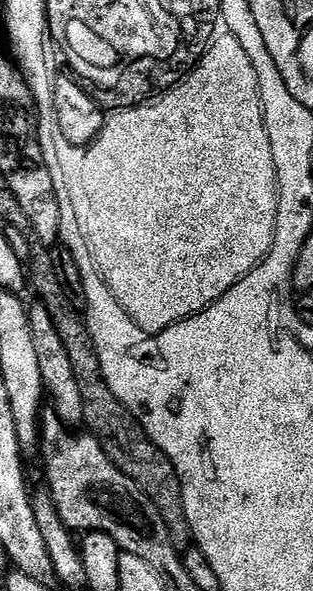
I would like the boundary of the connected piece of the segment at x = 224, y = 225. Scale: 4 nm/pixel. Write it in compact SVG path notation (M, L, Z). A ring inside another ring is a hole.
M224 38L220 40L216 47L214 56L204 61L204 66L188 80L188 84L184 84L180 90L176 90L176 114L174 108L168 110L166 102L154 106L154 98L146 98L146 102L132 102L132 108L127 105L125 108L120 106L108 106L108 104L94 104L98 116L106 116L106 122L98 124L98 138L96 140L86 140L86 144L74 144L74 152L76 154L66 154L66 148L60 148L60 144L48 144L48 150L52 157L53 167L56 169L57 177L60 179L60 189L68 192L68 200L72 200L72 212L76 212L76 224L80 224L80 232L84 232L84 241L88 244L88 252L92 256L92 260L96 264L96 268L100 272L100 276L104 280L104 284L108 284L108 288L112 292L112 296L116 296L116 304L120 304L120 308L124 308L124 312L128 315L128 320L140 322L144 328L150 330L158 330L158 328L172 328L172 320L178 322L180 316L188 318L190 312L202 308L202 306L210 306L210 302L222 298L226 292L230 292L230 284L240 278L246 270L248 276L254 275L256 268L260 268L260 264L264 264L264 260L268 256L268 252L274 243L276 236L276 216L278 215L278 173L276 172L276 164L272 160L272 144L268 140L268 128L264 124L264 112L262 111L262 101L260 100L260 80L254 76L256 68L250 67L247 62L246 54L239 49L238 42L234 42L232 38Z

